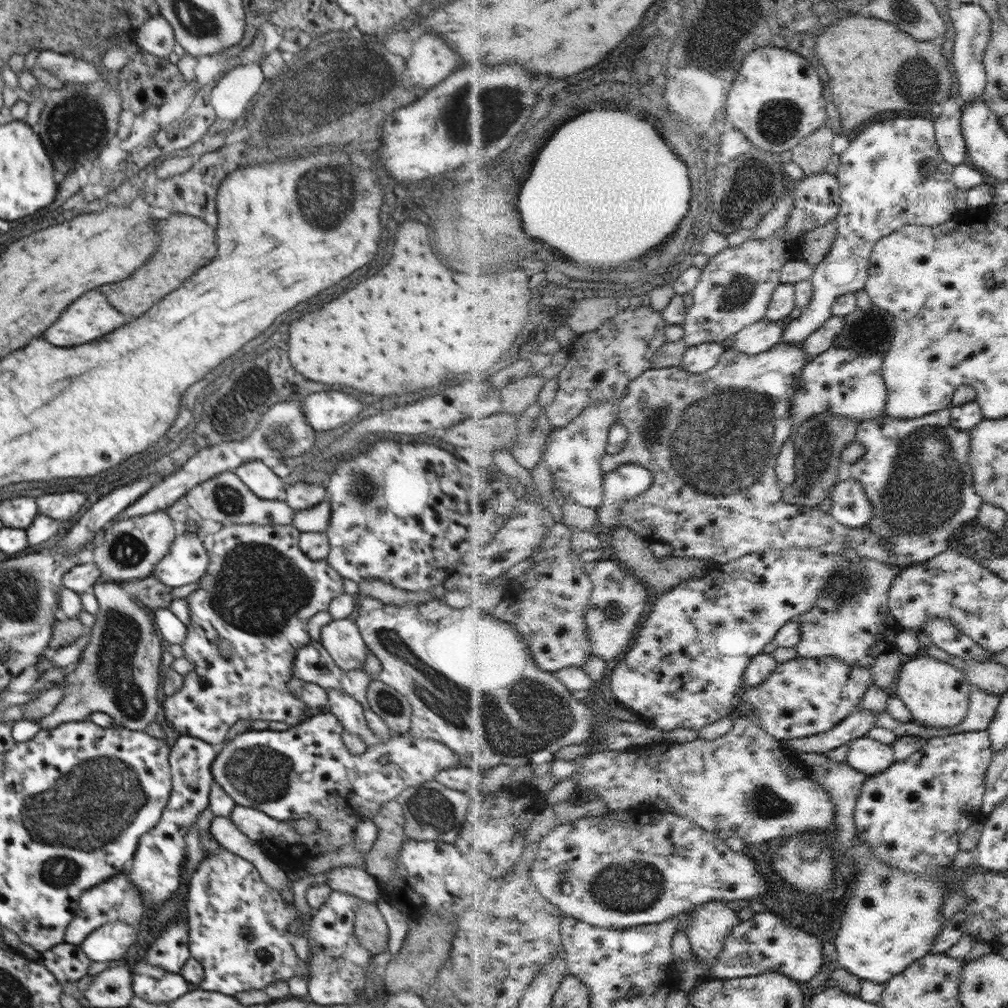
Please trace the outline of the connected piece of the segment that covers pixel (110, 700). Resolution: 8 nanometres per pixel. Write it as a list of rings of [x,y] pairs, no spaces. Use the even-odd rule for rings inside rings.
[[[96,582],[92,592],[97,598],[99,611],[94,616],[95,624],[89,629],[90,643],[84,648],[81,660],[64,678],[64,699],[55,706],[52,713],[38,720],[38,724],[44,730],[53,729],[65,722],[86,721],[92,713],[103,712],[110,715],[119,726],[145,731],[151,722],[156,721],[158,712],[162,712],[157,690],[160,684],[159,666],[164,652],[162,638],[155,627],[151,611],[126,594],[119,582]]]

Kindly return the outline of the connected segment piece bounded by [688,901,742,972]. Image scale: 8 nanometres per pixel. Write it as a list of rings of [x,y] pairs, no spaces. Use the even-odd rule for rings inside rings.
[[[721,901],[700,906],[693,915],[694,925],[688,932],[692,950],[708,963],[708,969],[713,972],[718,959],[726,952],[726,937],[730,937],[742,920],[738,914],[724,908]]]

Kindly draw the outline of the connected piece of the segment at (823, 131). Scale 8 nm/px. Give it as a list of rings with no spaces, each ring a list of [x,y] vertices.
[[[821,128],[810,134],[801,145],[793,151],[793,161],[804,172],[805,177],[823,174],[828,170],[828,164],[835,154],[835,141],[838,135],[832,128]]]

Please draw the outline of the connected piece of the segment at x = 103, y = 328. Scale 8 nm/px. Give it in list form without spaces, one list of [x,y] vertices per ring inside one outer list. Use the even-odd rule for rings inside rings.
[[[86,292],[84,296],[80,296],[76,302],[72,302],[62,312],[58,322],[54,322],[54,326],[50,326],[46,330],[44,338],[50,340],[54,346],[76,346],[76,344],[84,344],[84,342],[90,342],[94,338],[100,338],[100,336],[116,330],[118,326],[124,326],[130,320],[132,318],[126,318],[126,314],[122,314],[120,310],[110,306],[108,300],[104,298],[104,294],[100,294],[100,292],[94,292],[94,294]]]

